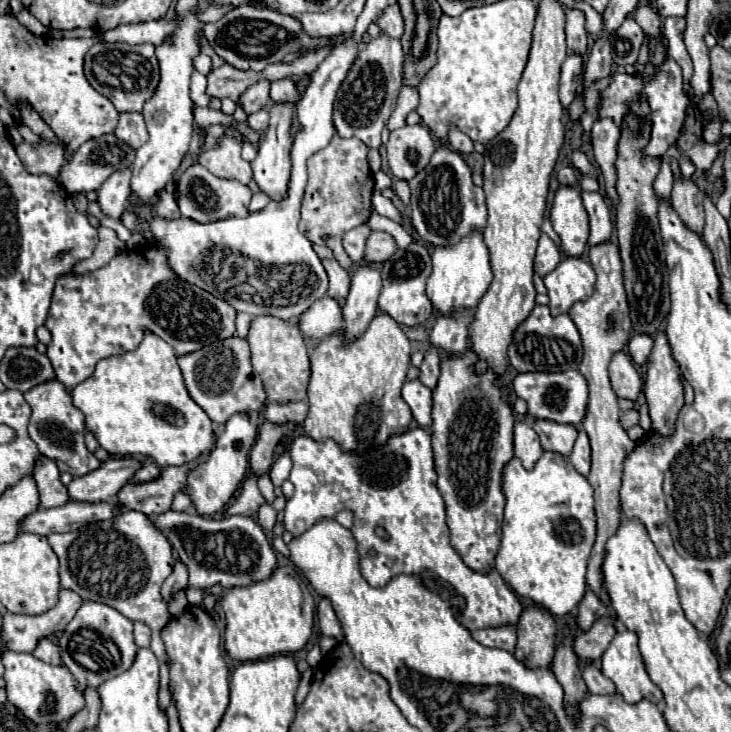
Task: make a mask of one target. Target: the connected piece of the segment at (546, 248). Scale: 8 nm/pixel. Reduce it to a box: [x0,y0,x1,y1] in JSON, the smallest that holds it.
[535,234,561,276]

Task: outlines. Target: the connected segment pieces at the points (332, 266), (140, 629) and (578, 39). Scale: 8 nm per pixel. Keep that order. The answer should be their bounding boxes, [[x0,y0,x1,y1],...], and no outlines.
[[323,260,351,300],[135,622,151,646],[565,10,587,54]]

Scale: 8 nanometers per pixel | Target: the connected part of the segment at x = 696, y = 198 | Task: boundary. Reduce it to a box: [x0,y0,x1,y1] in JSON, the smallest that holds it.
[671,178,705,234]

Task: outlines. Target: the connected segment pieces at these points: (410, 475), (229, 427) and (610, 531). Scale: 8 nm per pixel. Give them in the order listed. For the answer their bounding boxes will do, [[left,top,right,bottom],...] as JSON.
[[285,426,523,630],[185,414,257,516],[569,242,635,606]]

